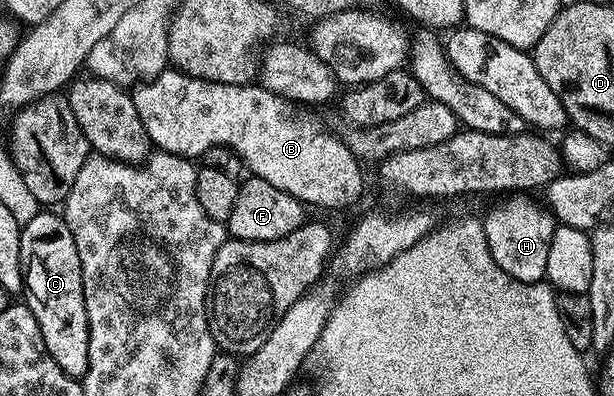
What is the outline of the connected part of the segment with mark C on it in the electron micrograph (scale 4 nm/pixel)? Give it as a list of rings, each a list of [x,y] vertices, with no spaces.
[[[41,211],[29,219],[19,230],[21,239],[21,263],[23,264],[23,288],[25,304],[30,309],[33,319],[41,327],[41,335],[45,339],[45,347],[53,359],[57,359],[57,367],[76,379],[81,379],[89,367],[89,319],[85,311],[85,291],[81,279],[81,255],[77,255],[77,243],[73,243],[73,231],[65,223],[65,219],[55,211]]]

